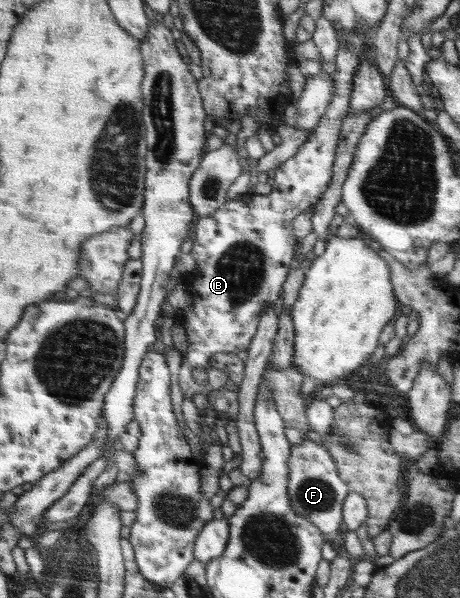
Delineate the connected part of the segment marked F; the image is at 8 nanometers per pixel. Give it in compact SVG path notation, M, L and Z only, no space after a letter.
M306 438L299 445L291 445L291 456L287 462L290 470L288 493L291 496L291 506L296 514L303 515L323 531L324 536L334 536L340 532L340 518L343 515L342 502L350 493L347 483L340 478L337 464L332 454L324 446Z

